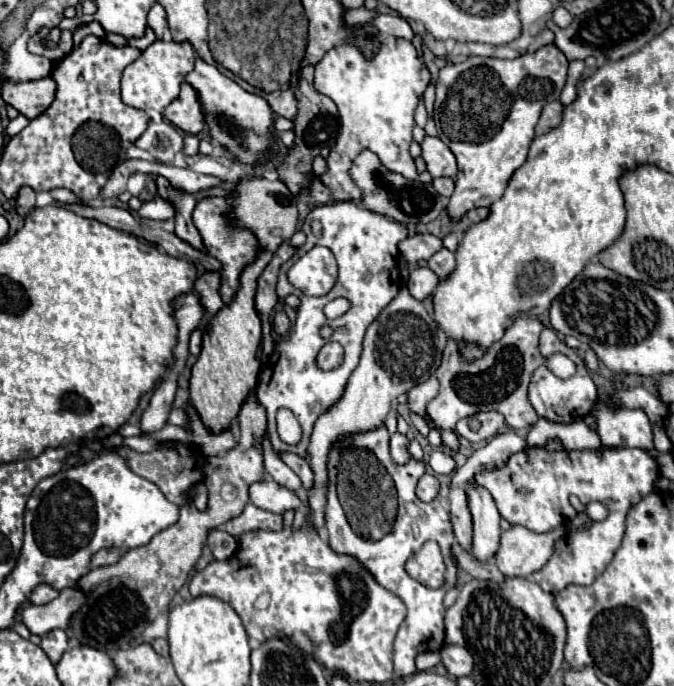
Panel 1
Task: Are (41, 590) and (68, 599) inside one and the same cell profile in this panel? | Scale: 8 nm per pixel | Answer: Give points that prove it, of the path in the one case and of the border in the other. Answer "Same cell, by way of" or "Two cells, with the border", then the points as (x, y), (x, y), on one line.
Two cells, with the border (28, 603), (32, 605), (46, 605), (46, 603), (50, 603), (50, 601), (53, 601), (59, 595), (59, 592)

